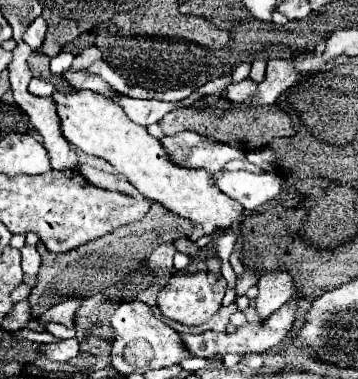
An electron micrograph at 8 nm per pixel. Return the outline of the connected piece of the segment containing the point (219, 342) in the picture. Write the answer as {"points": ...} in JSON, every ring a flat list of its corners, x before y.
{"points":[[294,296,290,302,286,302,278,312,274,312,266,322,258,322,258,324,246,324,242,328,238,328,234,334,226,334,226,332,204,332,204,334,180,334,184,338,184,344,188,346,188,350,192,350,192,356,196,358,210,358,214,354,262,354,264,350,278,346,290,332,292,322,294,322,294,314,296,314,296,302,300,300,300,296]]}

